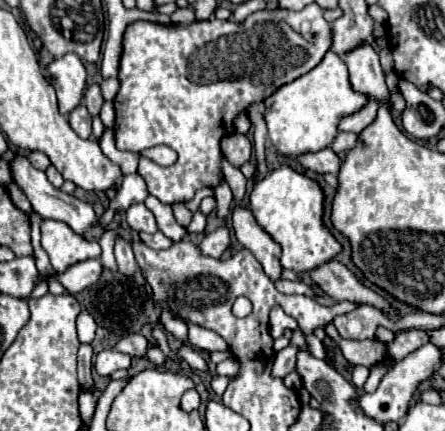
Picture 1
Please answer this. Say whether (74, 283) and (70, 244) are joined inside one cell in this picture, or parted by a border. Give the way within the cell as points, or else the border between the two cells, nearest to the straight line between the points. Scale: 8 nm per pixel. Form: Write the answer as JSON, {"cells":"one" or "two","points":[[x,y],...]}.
{"cells":"two","points":[[56,272],[66,272],[70,267],[73,267],[75,264],[84,262],[88,259],[100,259]]}

